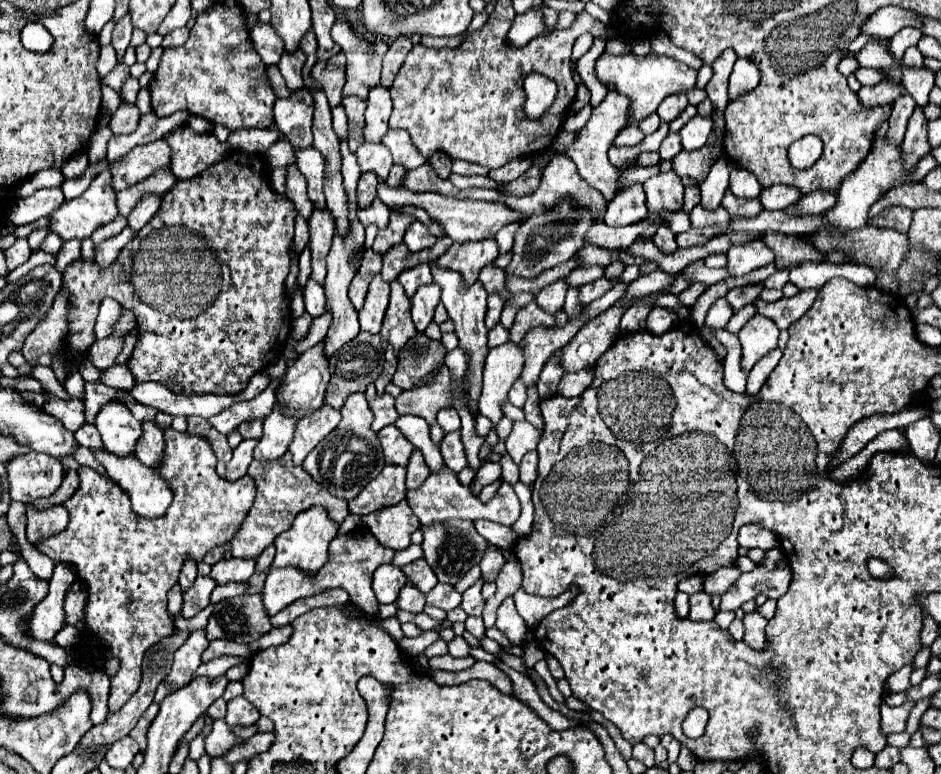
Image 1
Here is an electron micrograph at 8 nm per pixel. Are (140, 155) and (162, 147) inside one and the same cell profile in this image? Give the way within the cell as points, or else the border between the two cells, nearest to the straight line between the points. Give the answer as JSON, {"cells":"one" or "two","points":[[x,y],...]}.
{"cells":"one","points":[[150,149]]}

